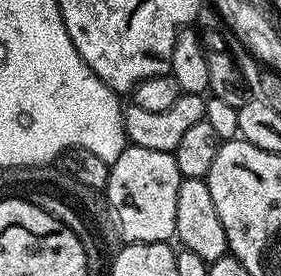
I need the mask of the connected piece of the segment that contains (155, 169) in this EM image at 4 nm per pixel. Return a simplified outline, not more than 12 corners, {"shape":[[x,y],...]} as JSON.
{"shape":[[127,145],[105,194],[123,243],[170,242],[182,173]]}

